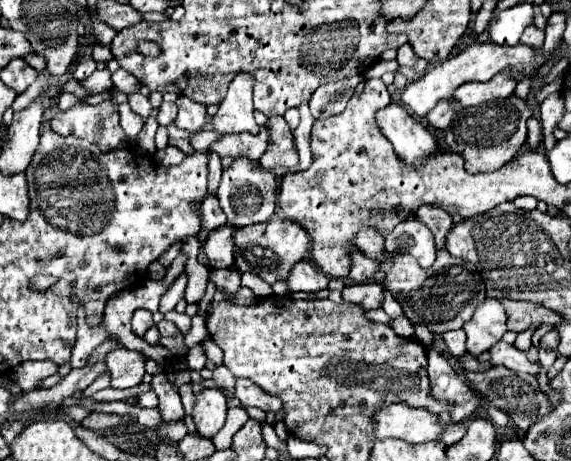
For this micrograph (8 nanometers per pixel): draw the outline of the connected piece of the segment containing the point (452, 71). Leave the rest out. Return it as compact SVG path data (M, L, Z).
M472 43L462 53L458 53L456 57L452 57L452 59L448 59L444 63L438 63L436 67L426 71L426 75L422 75L418 81L408 83L404 87L404 91L400 93L400 99L402 99L404 105L408 105L412 109L412 113L416 117L424 117L440 99L452 99L454 91L460 85L464 85L464 83L470 83L470 81L490 81L504 67L510 67L514 79L520 81L524 77L528 77L530 73L538 71L540 65L548 63L550 59L552 59L552 55L544 57L542 51L534 51L528 45L502 47L502 45L496 45L496 43Z

